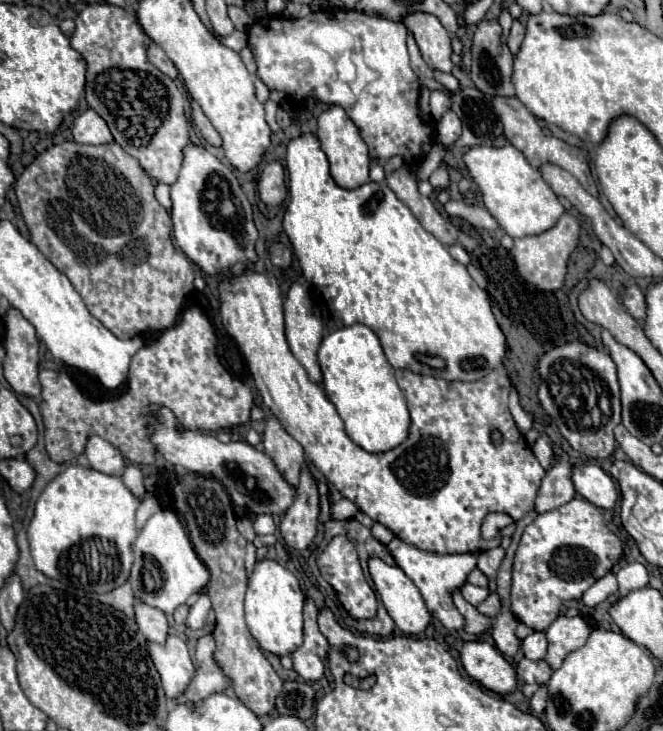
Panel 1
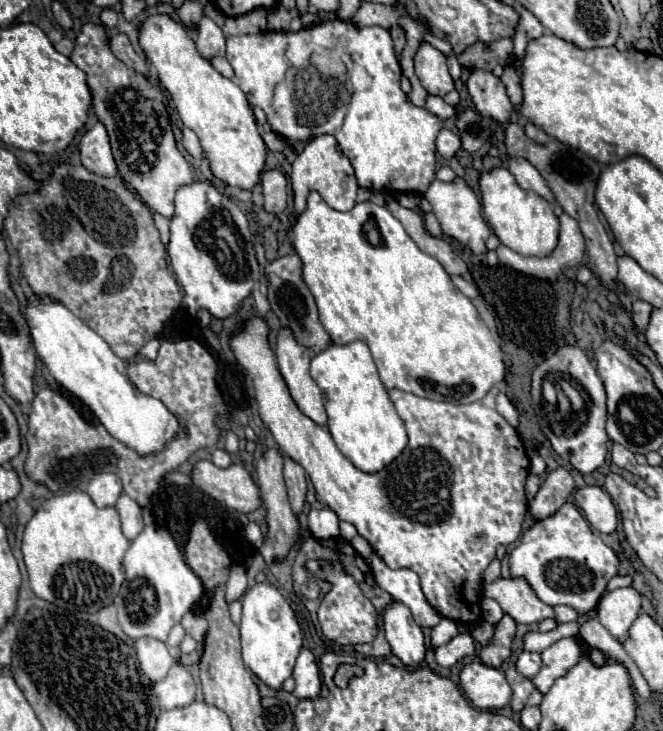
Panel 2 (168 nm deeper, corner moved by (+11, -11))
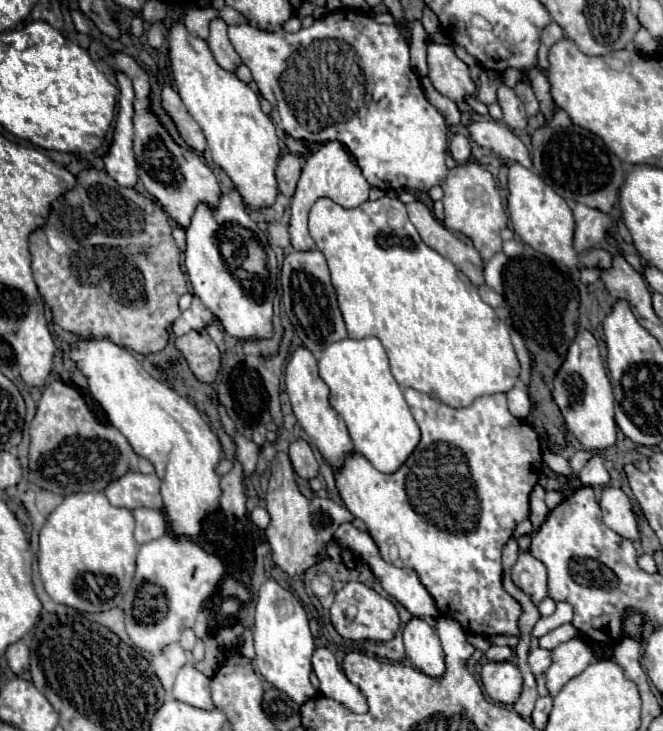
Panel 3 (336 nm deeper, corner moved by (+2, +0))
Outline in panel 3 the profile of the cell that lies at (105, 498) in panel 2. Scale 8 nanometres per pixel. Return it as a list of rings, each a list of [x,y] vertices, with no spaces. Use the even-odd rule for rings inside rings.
[[[125,473],[123,477],[111,481],[105,487],[105,497],[109,499],[111,505],[125,507],[125,509],[135,509],[137,505],[149,507],[149,509],[163,509],[163,499],[159,493],[159,477],[153,475],[143,475],[143,473]]]

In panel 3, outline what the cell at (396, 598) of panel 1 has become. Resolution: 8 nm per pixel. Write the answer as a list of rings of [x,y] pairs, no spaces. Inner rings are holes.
[[[411,617],[403,627],[405,653],[411,663],[431,677],[439,677],[445,671],[443,649],[433,627],[421,617]]]

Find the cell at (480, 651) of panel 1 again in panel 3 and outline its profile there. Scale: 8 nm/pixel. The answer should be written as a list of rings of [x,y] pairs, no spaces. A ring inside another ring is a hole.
[[[487,661],[481,669],[481,681],[487,695],[503,705],[513,705],[521,693],[521,671],[509,661]]]

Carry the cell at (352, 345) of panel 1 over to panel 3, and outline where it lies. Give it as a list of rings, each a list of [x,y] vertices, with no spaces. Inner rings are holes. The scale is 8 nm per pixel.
[[[347,337],[347,339],[331,343],[323,351],[323,357],[319,359],[319,375],[331,389],[329,403],[343,417],[343,421],[349,429],[351,441],[353,441],[353,449],[357,453],[361,453],[381,473],[397,471],[401,467],[401,463],[409,457],[409,453],[413,453],[413,449],[417,447],[419,427],[409,411],[409,405],[405,403],[401,387],[397,385],[397,381],[393,379],[393,375],[389,371],[387,353],[385,353],[381,341],[377,337],[365,337],[365,339],[349,339]]]

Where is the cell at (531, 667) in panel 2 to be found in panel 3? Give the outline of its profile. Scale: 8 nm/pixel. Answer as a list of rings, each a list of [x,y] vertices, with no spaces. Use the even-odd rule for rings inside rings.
[[[533,647],[529,653],[529,667],[535,675],[545,673],[545,669],[551,665],[551,651],[541,649],[541,647]]]

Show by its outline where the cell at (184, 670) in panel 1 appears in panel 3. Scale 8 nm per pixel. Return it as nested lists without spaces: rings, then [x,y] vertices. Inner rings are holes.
[[[191,663],[183,665],[175,685],[171,689],[171,697],[183,703],[189,703],[199,709],[213,709],[211,691],[209,691],[209,677],[205,677],[201,671],[197,671]]]

